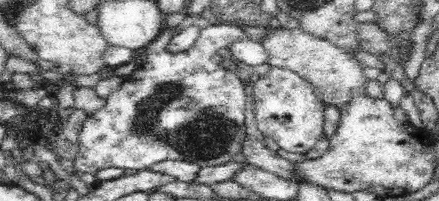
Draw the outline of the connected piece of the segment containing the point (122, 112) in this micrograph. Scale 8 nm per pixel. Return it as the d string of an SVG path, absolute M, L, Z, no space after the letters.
M207 23L200 31L195 45L181 53L166 50L170 39L181 31L181 27L165 28L146 47L146 60L125 78L117 91L109 94L106 105L93 116L89 116L79 133L77 167L95 175L105 167L147 170L161 161L178 160L195 163L200 167L226 165L241 154L241 143L248 137L245 128L246 96L244 85L237 73L217 65L213 60L216 51L237 40L249 38L240 27L233 24Z

